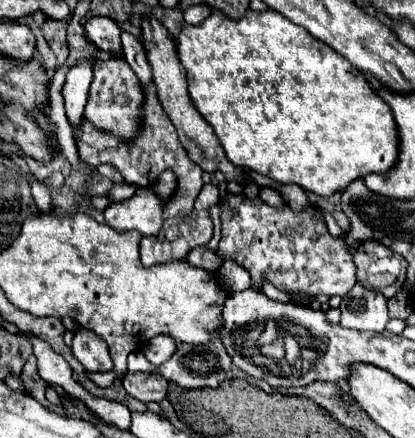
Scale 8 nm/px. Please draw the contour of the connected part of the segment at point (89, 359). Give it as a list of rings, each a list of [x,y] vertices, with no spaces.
[[[64,318],[62,324],[66,330],[70,330],[74,334],[72,354],[88,372],[110,372],[114,368],[112,360],[108,356],[108,348],[102,340],[98,340],[98,336],[94,336],[92,332],[78,326],[76,320],[72,320],[72,318]]]

